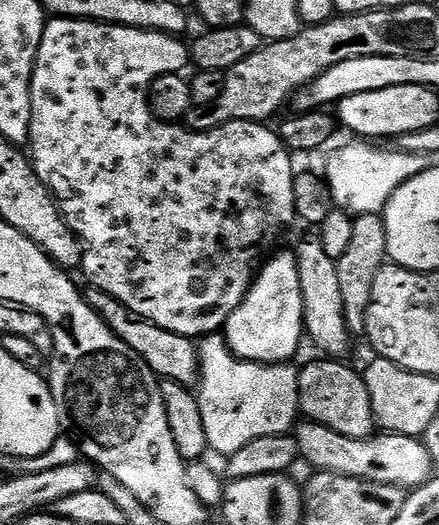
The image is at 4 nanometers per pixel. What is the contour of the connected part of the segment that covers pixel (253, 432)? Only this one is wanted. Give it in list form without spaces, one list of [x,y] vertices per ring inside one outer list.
[[[220,332],[200,338],[199,384],[195,392],[207,443],[214,454],[222,453],[222,458],[228,459],[235,451],[243,451],[247,443],[267,435],[288,434],[298,424],[299,379],[298,370],[293,367],[289,363],[263,365],[260,361],[243,361],[225,344]]]

